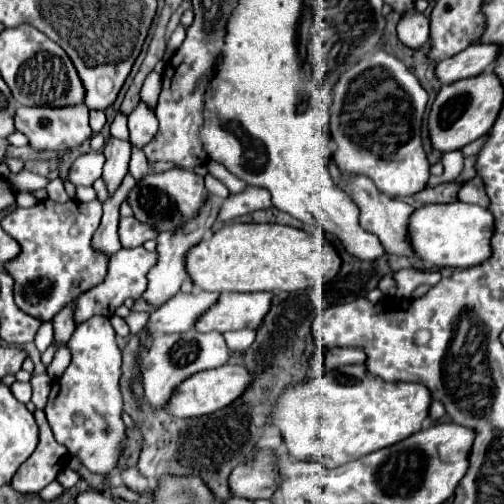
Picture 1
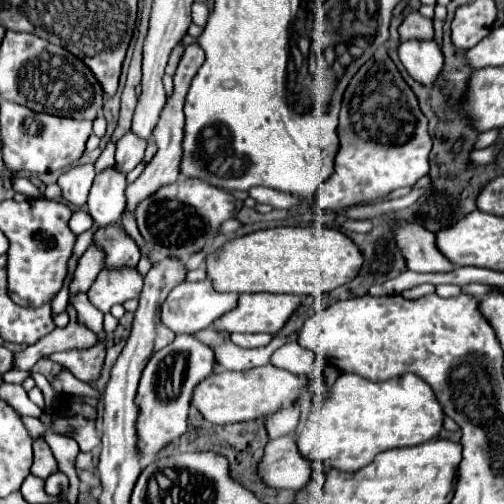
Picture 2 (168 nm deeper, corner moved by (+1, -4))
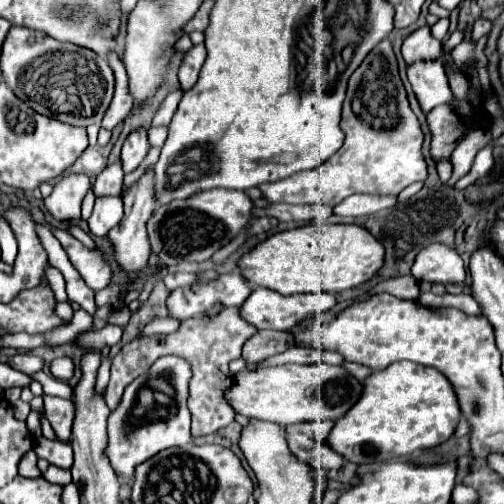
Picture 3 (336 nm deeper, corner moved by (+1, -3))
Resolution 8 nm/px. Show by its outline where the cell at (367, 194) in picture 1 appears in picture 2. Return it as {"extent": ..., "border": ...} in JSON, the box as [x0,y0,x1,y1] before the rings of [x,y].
{"extent":[396,225,456,273],"border":[[[400,225],[400,233],[396,233],[396,243],[406,257],[410,271],[440,273],[456,269],[456,265],[436,247],[436,235],[428,233],[428,229],[420,229],[420,225]]]}

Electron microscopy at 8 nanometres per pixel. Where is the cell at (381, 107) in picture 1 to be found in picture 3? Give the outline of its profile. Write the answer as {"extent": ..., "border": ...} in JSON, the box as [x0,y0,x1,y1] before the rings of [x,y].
{"extent":[262,40,426,208],"border":[[[382,40],[360,64],[360,68],[352,74],[346,90],[346,100],[342,108],[342,132],[346,140],[342,148],[328,158],[328,162],[320,164],[320,168],[298,172],[296,176],[278,180],[276,184],[262,184],[262,198],[268,202],[286,202],[286,204],[324,204],[334,208],[344,198],[352,194],[400,194],[408,184],[416,180],[426,180],[426,162],[422,156],[424,132],[416,114],[410,110],[410,102],[404,90],[404,84],[398,76],[398,64],[392,52],[390,40]]]}

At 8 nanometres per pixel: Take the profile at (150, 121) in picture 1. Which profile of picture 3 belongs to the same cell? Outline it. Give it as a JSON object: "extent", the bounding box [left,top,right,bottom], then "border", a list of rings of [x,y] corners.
{"extent":[94,160,124,196],"border":[[[120,160],[114,162],[112,166],[106,166],[94,184],[94,194],[96,196],[114,196],[122,192],[122,182],[124,182],[124,170],[120,168]]]}

